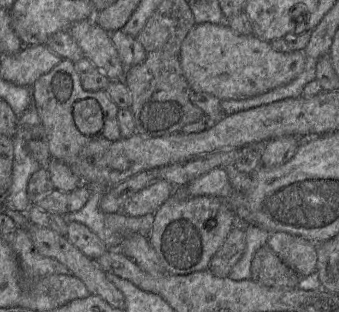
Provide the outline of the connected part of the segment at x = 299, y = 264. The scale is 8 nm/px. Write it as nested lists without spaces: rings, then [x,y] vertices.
[[[273,232],[266,245],[301,277],[316,272],[318,244],[287,232]]]

